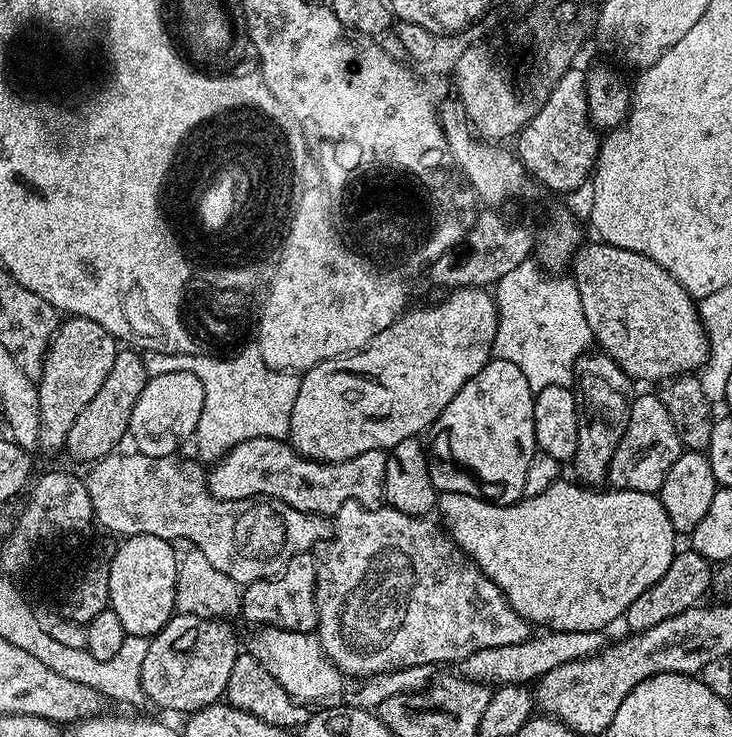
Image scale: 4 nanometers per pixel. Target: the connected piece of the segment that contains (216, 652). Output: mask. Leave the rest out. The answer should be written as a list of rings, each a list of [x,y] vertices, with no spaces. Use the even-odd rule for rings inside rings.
[[[173,614],[166,622],[166,626],[162,626],[162,630],[148,641],[149,649],[146,651],[146,658],[143,659],[141,672],[141,689],[144,691],[147,703],[149,705],[157,704],[156,708],[160,710],[163,710],[165,706],[174,706],[174,714],[191,714],[192,706],[196,706],[197,712],[198,704],[202,705],[202,702],[204,702],[204,674],[230,674],[230,670],[234,670],[234,662],[242,655],[241,641],[240,644],[236,641],[236,634],[228,624],[231,623],[224,618],[211,620],[210,618],[198,618],[190,614]]]

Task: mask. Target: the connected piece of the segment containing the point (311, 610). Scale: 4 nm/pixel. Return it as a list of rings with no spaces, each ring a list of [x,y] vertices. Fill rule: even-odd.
[[[303,552],[284,566],[283,572],[247,585],[240,598],[242,616],[252,626],[271,626],[308,632],[316,623],[316,562],[312,552]]]

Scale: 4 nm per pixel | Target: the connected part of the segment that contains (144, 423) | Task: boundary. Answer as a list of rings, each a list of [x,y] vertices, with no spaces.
[[[160,372],[148,379],[138,402],[134,402],[134,414],[130,414],[128,436],[133,440],[135,451],[144,456],[174,456],[184,443],[191,441],[196,435],[198,418],[202,418],[202,402],[204,391],[202,382],[189,372]]]

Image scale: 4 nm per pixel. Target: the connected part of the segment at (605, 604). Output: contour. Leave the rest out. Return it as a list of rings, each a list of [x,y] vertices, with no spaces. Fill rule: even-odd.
[[[558,479],[554,482],[554,486],[550,486],[550,490],[542,490],[542,494],[537,496],[524,496],[514,504],[492,504],[489,500],[483,500],[480,496],[471,496],[468,492],[446,492],[438,500],[438,513],[440,512],[441,516],[439,519],[453,542],[464,551],[465,556],[473,564],[480,567],[482,574],[486,574],[490,582],[494,582],[494,586],[498,586],[498,590],[502,590],[512,609],[527,620],[529,625],[541,624],[541,629],[554,632],[599,632],[607,629],[607,624],[614,623],[616,619],[619,621],[634,600],[666,573],[678,551],[676,545],[678,533],[674,530],[659,495],[629,488],[612,488],[607,490],[608,492],[600,492],[604,490],[569,480]]]

